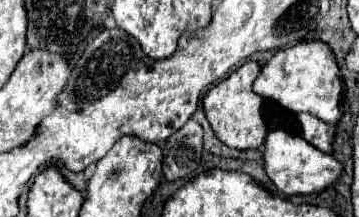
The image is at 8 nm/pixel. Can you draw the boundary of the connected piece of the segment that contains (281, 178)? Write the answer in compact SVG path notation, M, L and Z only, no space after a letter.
M271 130L263 142L263 162L265 172L275 184L275 188L287 196L295 194L317 194L337 182L343 172L343 164L339 164L331 154L317 150L315 146L307 144L301 136L293 136L285 130Z

